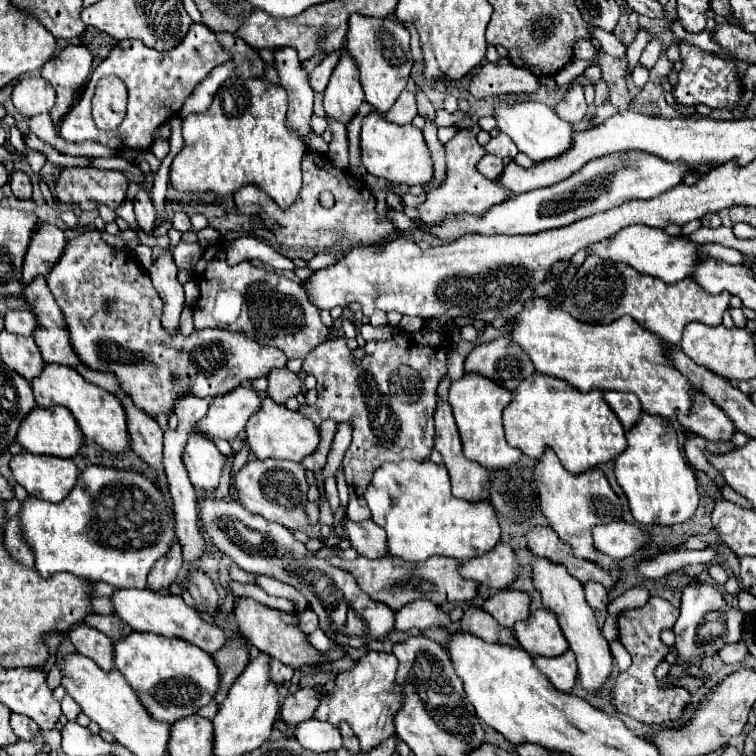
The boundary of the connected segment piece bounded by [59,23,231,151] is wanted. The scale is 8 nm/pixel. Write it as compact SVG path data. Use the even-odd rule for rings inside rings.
M193 23L187 37L171 51L159 53L155 49L145 47L139 41L119 41L115 49L101 61L101 65L91 73L91 79L87 81L79 101L71 107L71 111L61 119L59 123L59 137L65 141L99 141L105 147L111 149L137 149L145 151L153 143L153 131L165 123L165 119L171 119L171 115L177 115L183 101L191 95L197 83L201 83L213 67L227 63L231 55L223 49L223 45L217 41L215 33L207 29L203 23ZM105 75L117 75L123 79L129 91L129 103L127 103L127 115L123 123L113 131L99 131L91 119L91 101L99 77Z

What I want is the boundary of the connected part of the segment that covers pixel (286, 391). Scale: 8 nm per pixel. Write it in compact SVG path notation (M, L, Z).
M275 369L267 375L267 379L269 379L267 393L279 405L283 405L289 397L297 397L301 393L303 383L297 377L297 373L293 373L289 369Z

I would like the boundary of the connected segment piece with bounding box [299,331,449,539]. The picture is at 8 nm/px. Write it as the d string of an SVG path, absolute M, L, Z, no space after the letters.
M397 333L393 341L374 341L376 350L367 355L359 365L351 363L351 351L345 339L331 339L329 343L321 343L313 351L309 351L303 361L303 371L317 379L317 401L309 407L301 407L301 415L309 417L319 425L323 419L333 419L335 423L349 421L353 425L353 443L343 457L345 477L349 485L349 505L345 517L335 525L335 533L341 539L347 539L347 531L343 527L345 521L365 521L371 519L367 503L363 503L363 491L367 491L371 483L371 475L377 467L389 461L415 459L425 461L433 451L433 411L437 405L437 385L441 377L447 373L447 341L441 333Z

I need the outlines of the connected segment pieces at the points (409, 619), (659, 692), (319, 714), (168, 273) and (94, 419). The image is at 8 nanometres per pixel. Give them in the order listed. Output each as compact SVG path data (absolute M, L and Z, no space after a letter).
M427 599L413 601L395 613L395 629L397 631L409 631L413 627L427 629L431 625L445 625L445 623L447 623L445 613Z
M651 597L643 607L629 609L619 615L619 639L621 639L623 647L631 653L633 663L627 671L623 671L619 675L619 679L613 687L613 701L615 701L615 709L619 713L631 715L633 719L637 719L639 723L645 723L645 725L663 725L669 721L677 721L683 715L683 711L689 703L689 697L691 697L681 687L673 687L673 689L659 687L659 681L655 679L655 667L665 659L667 653L673 651L671 647L667 647L661 641L659 635L663 629L671 629L675 625L677 617L679 617L677 607L673 607L665 599L661 603L655 597Z
M369 651L365 657L359 659L357 667L337 675L335 691L323 695L313 717L319 721L329 721L333 725L347 721L359 739L361 751L365 753L375 749L385 739L395 735L393 717L403 707L403 697L395 679L395 669L397 669L397 659L393 653Z
M171 253L161 255L151 267L149 267L149 277L153 281L153 287L157 289L159 297L163 299L163 317L161 325L165 331L175 333L179 329L179 315L185 303L183 287L177 281L177 267L173 263Z
M45 363L39 377L31 379L33 395L39 407L53 407L63 405L67 407L79 423L83 423L83 433L87 439L93 439L97 445L101 445L105 451L121 453L129 445L127 435L127 423L125 423L125 411L121 401L107 393L101 387L95 387L93 383L85 381L73 367L69 365L57 365L57 363Z

